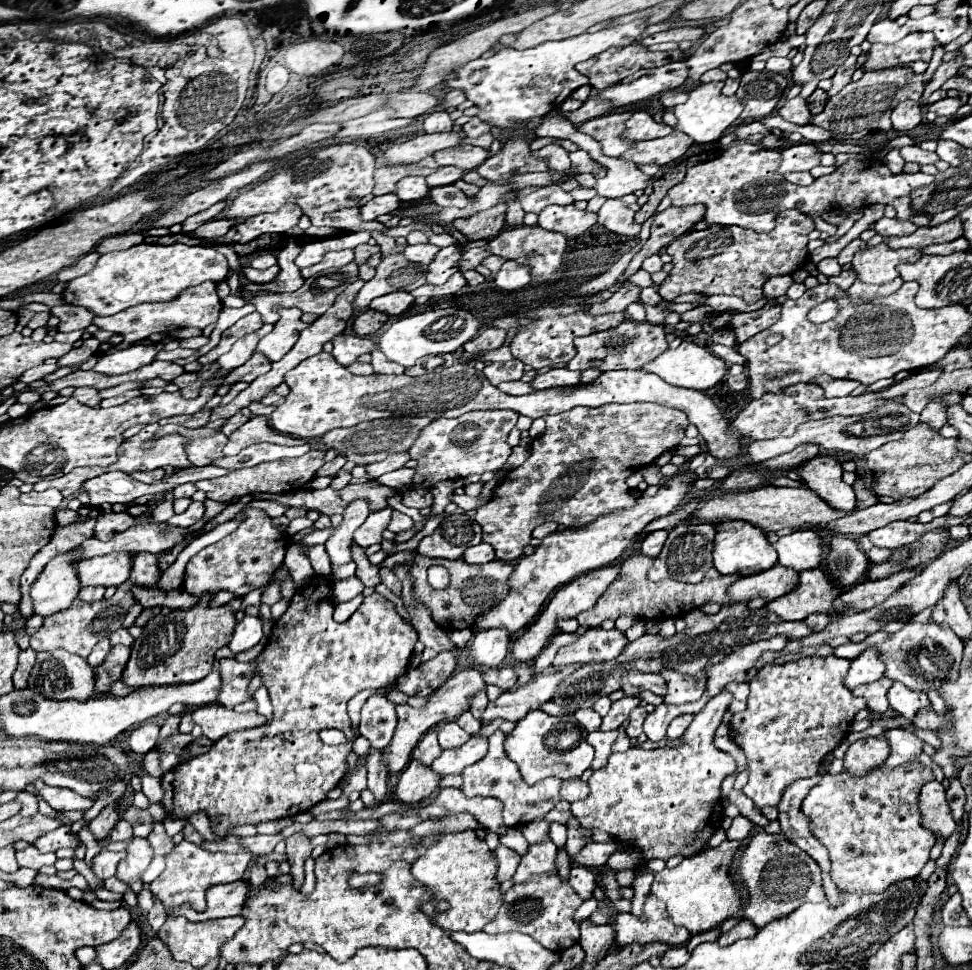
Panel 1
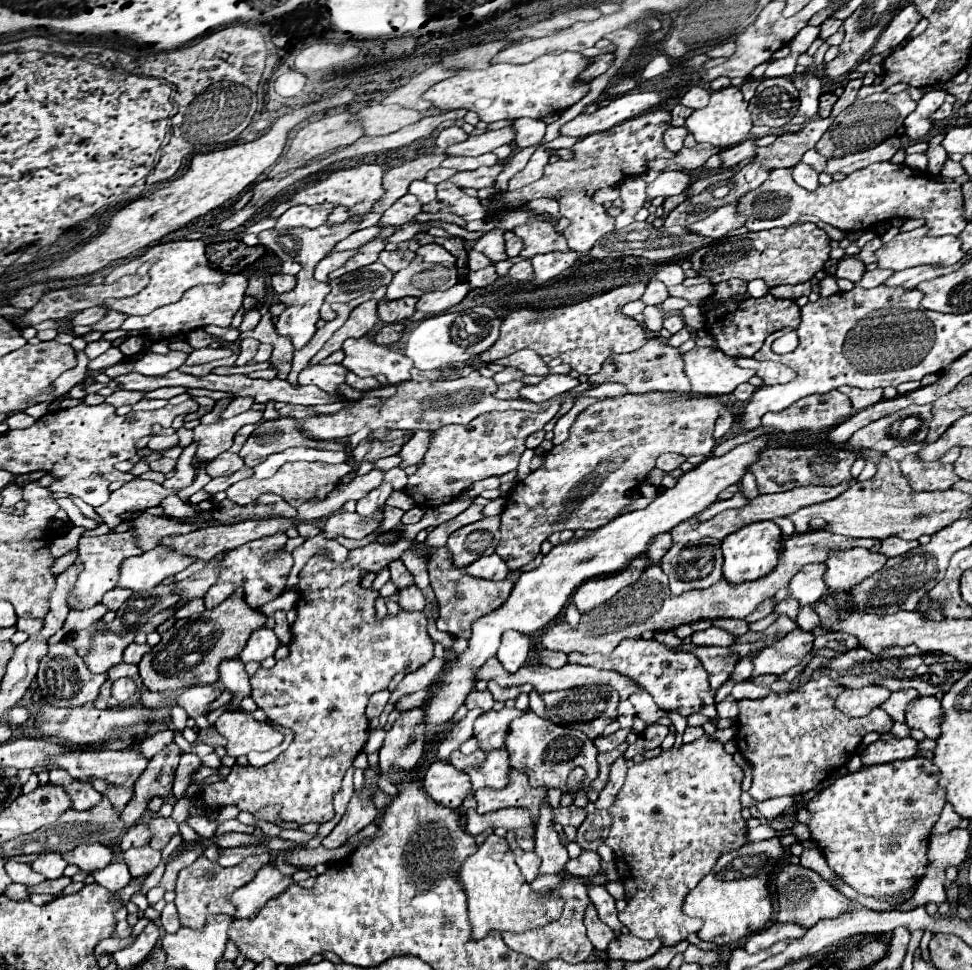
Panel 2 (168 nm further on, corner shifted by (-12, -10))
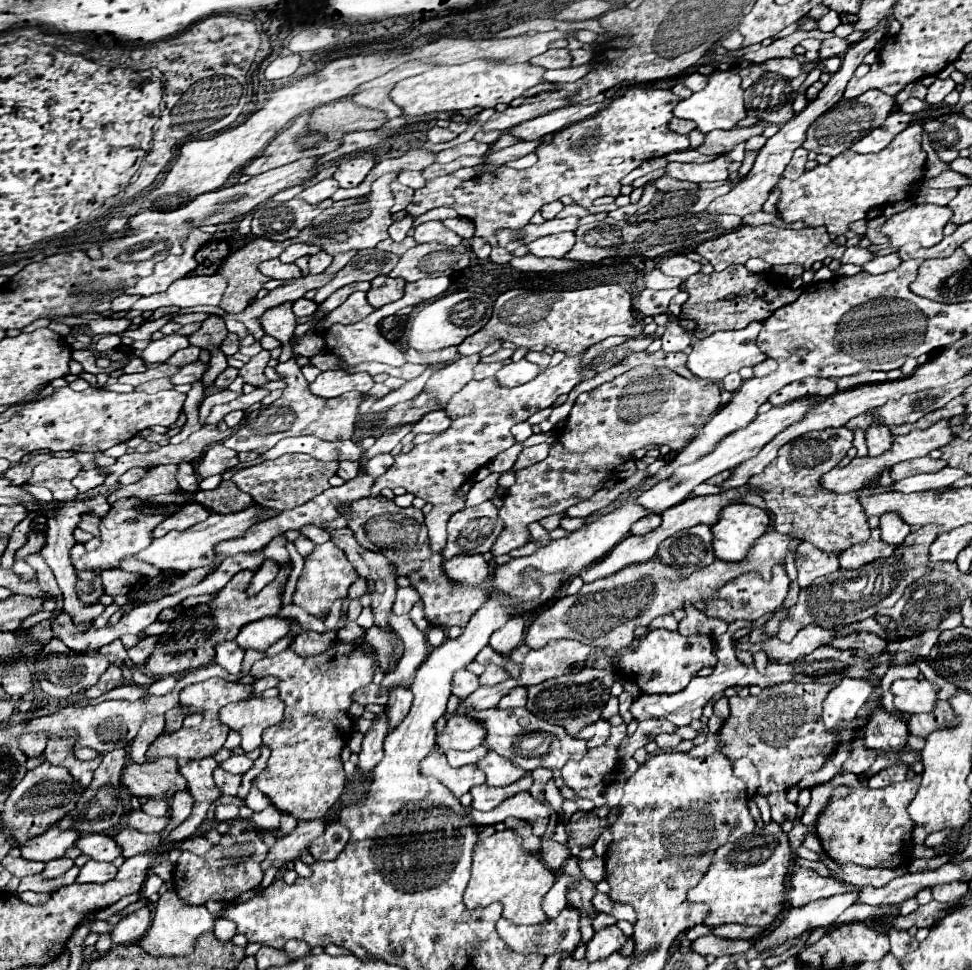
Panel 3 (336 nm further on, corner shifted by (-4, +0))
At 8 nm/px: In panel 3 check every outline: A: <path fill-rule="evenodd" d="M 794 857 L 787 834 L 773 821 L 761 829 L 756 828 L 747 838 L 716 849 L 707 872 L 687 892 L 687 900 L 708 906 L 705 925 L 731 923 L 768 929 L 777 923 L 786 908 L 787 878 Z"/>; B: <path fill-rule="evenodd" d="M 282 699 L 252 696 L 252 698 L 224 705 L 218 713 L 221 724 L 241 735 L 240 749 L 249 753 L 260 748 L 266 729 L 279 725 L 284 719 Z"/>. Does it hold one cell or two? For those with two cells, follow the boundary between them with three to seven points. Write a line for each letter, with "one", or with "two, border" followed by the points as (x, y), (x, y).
A: one
B: one

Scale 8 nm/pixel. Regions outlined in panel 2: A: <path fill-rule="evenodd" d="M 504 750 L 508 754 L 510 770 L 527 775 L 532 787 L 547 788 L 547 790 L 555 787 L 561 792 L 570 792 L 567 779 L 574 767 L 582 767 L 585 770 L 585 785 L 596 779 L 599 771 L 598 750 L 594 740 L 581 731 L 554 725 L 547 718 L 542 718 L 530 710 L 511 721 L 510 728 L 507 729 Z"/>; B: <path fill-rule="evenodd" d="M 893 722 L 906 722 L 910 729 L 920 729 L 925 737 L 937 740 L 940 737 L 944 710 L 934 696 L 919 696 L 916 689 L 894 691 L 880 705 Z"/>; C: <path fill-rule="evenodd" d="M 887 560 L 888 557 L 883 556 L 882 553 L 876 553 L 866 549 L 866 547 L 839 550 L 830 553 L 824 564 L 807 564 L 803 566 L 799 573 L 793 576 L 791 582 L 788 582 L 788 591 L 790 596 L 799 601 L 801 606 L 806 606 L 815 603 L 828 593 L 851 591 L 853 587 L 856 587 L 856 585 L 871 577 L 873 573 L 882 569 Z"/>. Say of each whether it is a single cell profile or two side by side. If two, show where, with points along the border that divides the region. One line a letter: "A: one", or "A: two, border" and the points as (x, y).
A: one
B: two, border (920, 696), (907, 705), (906, 721)
C: two, border (824, 564), (823, 579), (829, 592)

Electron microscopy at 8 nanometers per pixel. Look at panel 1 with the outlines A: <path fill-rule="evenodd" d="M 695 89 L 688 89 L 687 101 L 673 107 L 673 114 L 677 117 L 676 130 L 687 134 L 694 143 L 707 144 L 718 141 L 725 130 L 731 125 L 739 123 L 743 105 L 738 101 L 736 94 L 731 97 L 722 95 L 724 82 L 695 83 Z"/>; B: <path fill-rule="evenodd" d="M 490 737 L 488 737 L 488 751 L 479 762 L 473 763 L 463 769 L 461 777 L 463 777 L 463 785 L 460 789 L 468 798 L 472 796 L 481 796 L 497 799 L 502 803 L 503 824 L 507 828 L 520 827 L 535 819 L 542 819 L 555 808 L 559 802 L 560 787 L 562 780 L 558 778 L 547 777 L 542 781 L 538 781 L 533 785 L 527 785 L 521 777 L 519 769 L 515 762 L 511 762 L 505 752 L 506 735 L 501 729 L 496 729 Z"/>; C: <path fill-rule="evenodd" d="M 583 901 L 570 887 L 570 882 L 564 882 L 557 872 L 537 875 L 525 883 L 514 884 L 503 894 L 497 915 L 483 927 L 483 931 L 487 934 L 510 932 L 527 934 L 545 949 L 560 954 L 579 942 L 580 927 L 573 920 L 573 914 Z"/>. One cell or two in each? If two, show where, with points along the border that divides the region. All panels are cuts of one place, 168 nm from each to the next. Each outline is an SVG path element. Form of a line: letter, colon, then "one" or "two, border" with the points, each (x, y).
A: one
B: one
C: one

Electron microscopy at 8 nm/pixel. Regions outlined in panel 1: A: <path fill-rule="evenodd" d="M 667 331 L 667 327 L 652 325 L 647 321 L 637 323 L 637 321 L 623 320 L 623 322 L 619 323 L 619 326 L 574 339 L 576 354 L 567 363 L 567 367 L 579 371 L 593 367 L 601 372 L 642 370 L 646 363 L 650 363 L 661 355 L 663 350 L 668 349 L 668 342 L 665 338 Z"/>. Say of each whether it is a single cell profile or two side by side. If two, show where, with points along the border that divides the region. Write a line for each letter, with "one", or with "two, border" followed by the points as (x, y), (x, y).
A: one

